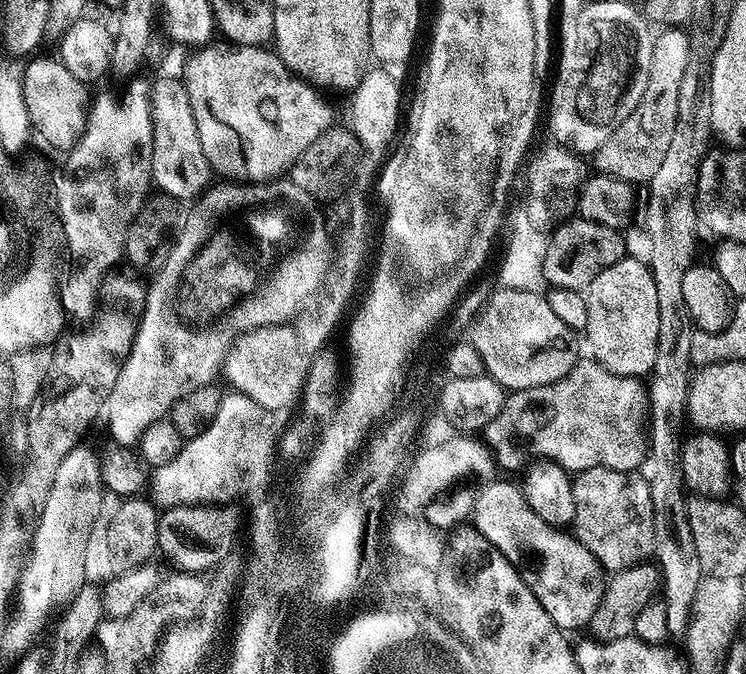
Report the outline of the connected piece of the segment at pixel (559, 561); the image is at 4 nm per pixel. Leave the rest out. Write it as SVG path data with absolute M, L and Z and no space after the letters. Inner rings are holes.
M492 478L481 483L470 508L471 523L492 543L493 548L509 557L525 556L536 571L534 588L542 610L560 628L571 630L591 625L594 610L604 597L606 572L596 556L571 531L555 528L538 518L526 502L521 485Z

